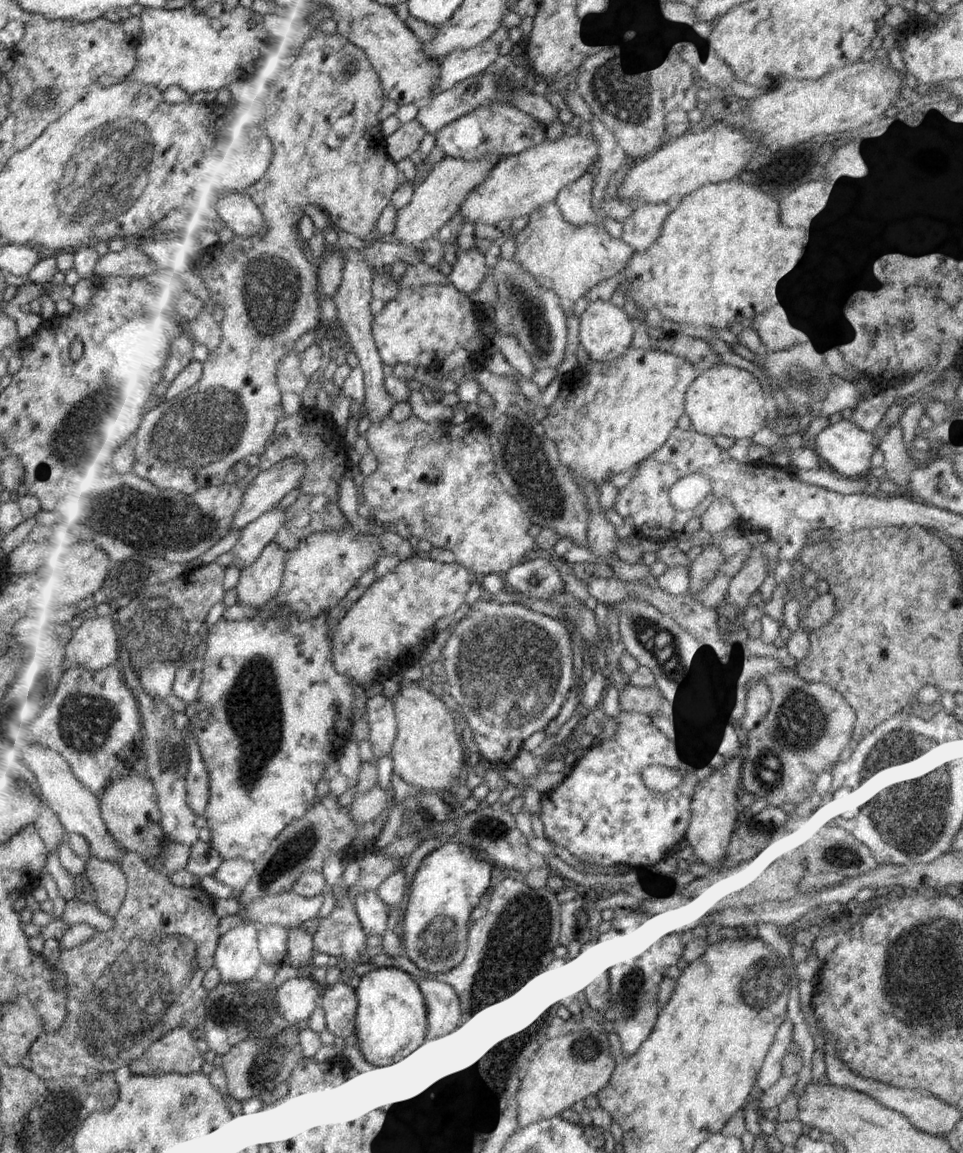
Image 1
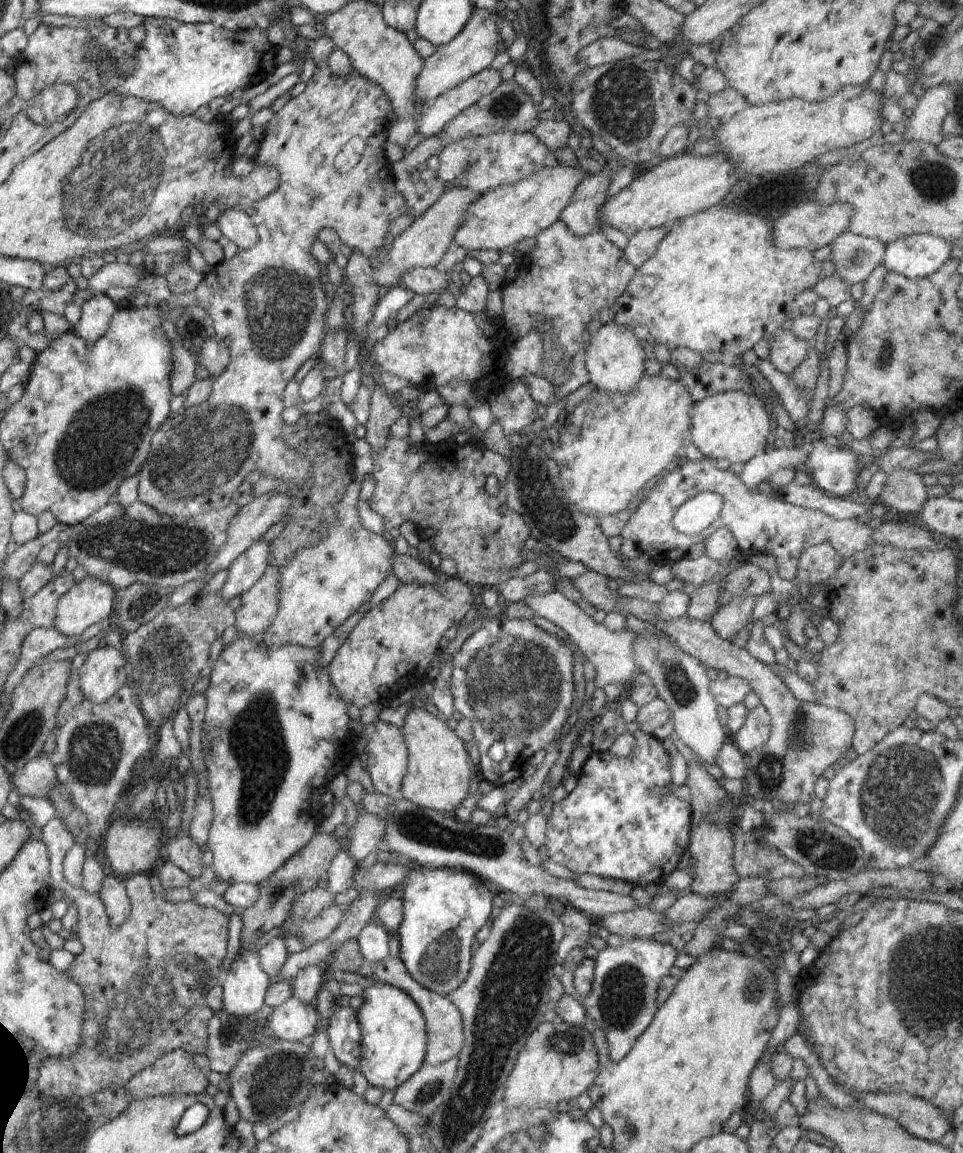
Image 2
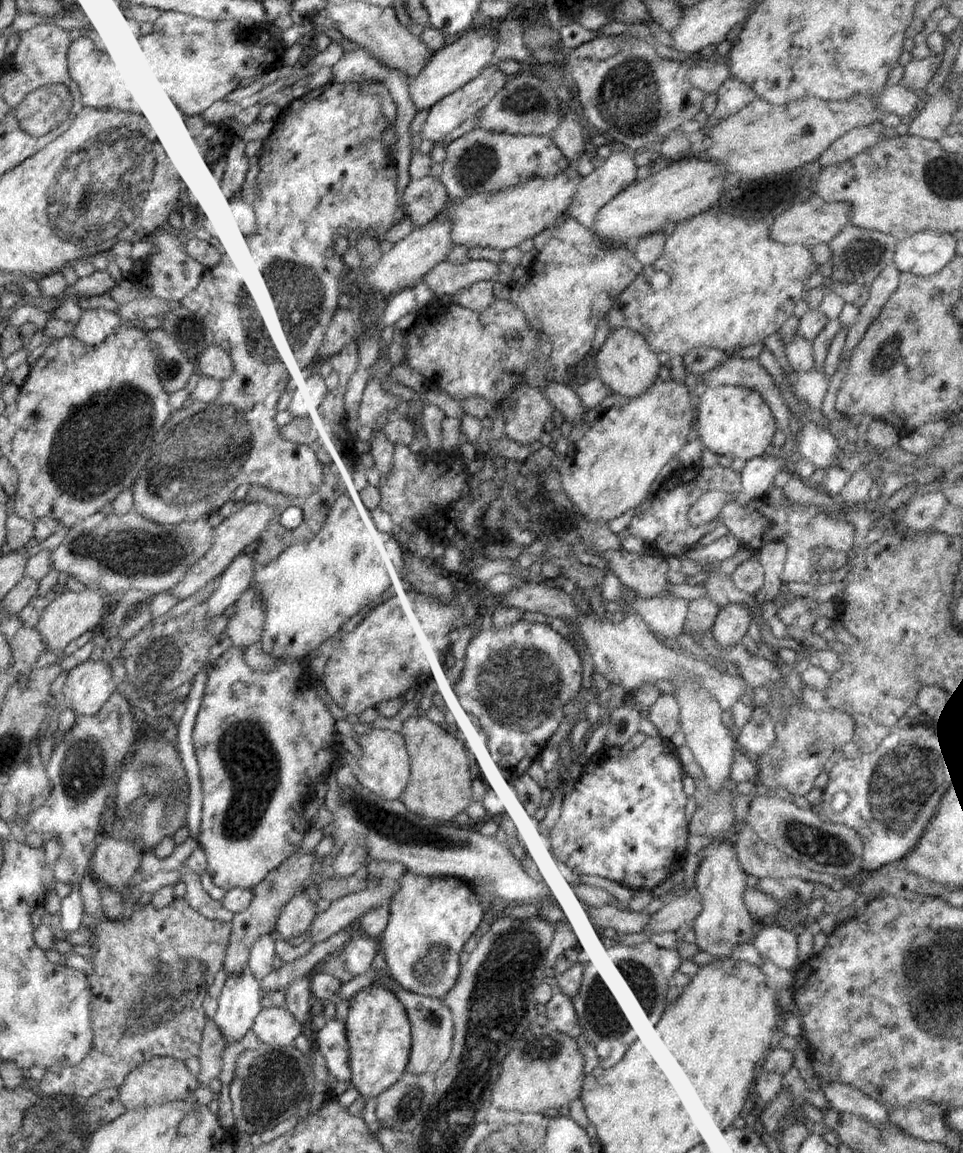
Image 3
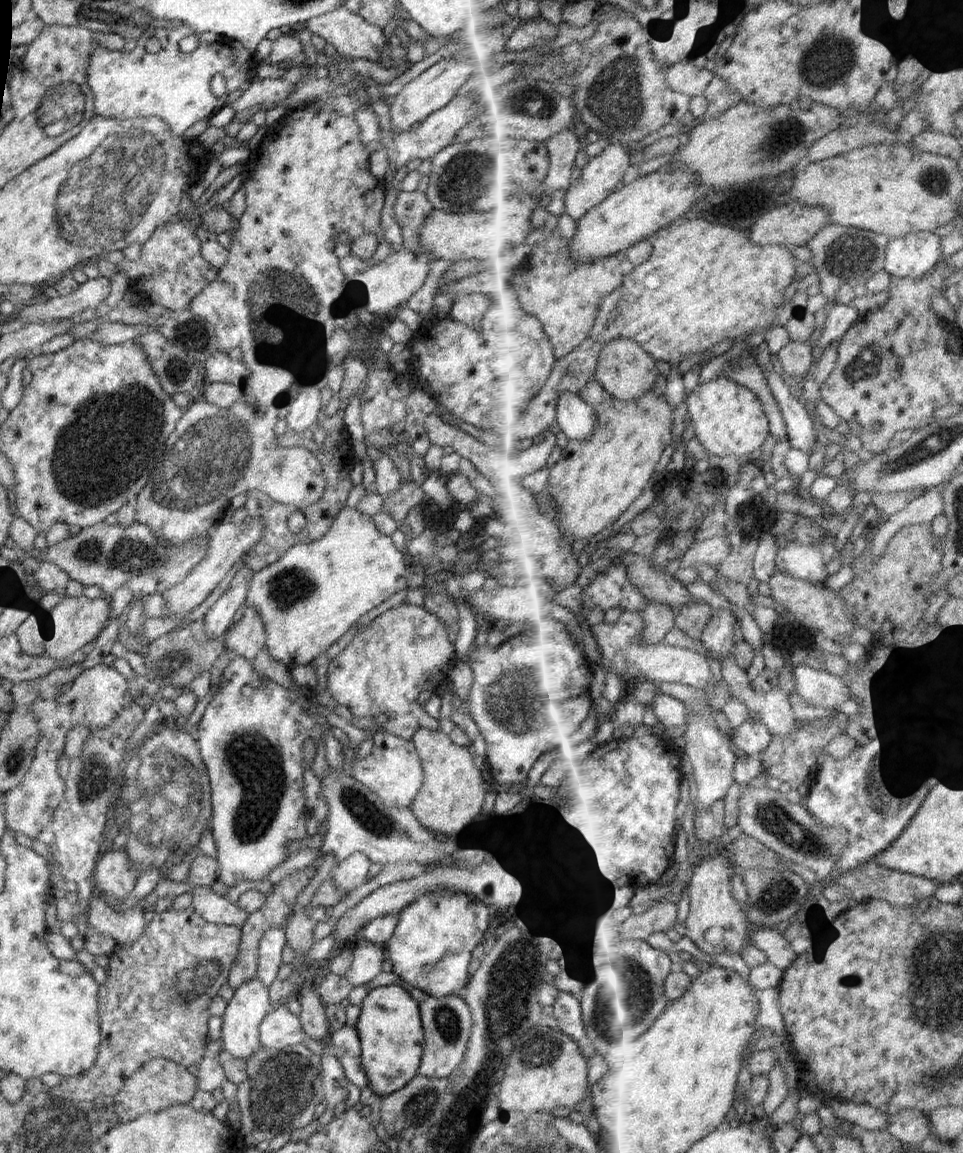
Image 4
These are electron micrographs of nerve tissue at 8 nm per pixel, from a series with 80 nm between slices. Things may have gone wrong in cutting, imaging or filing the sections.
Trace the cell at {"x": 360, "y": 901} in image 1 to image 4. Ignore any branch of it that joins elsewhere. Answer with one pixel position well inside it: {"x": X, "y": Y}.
{"x": 367, "y": 959}

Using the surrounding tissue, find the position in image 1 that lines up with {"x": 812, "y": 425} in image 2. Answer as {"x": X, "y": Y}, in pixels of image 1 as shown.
{"x": 806, "y": 403}

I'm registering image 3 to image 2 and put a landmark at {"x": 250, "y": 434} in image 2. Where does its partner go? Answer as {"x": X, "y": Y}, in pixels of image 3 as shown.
{"x": 248, "y": 435}

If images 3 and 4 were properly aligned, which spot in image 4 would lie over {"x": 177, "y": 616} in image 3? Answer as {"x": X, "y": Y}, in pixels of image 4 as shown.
{"x": 185, "y": 618}

